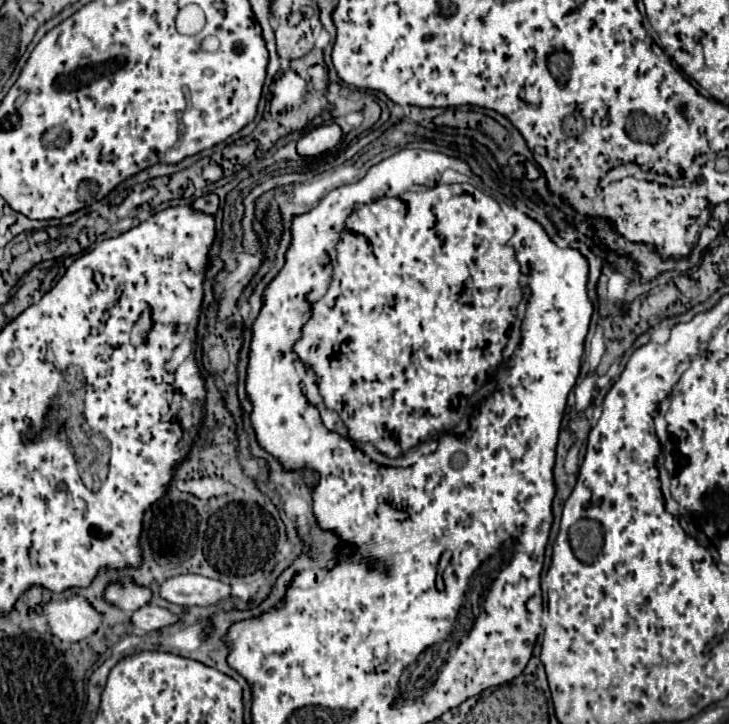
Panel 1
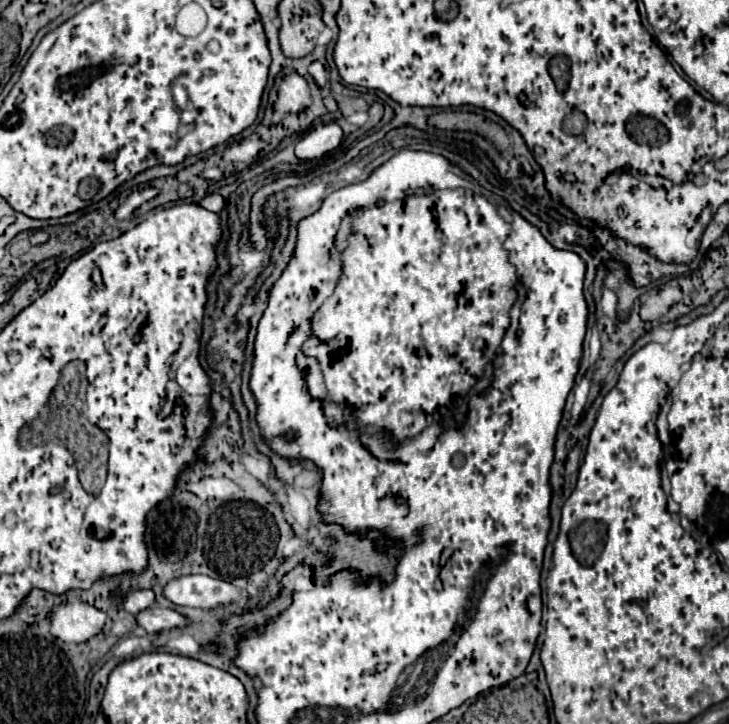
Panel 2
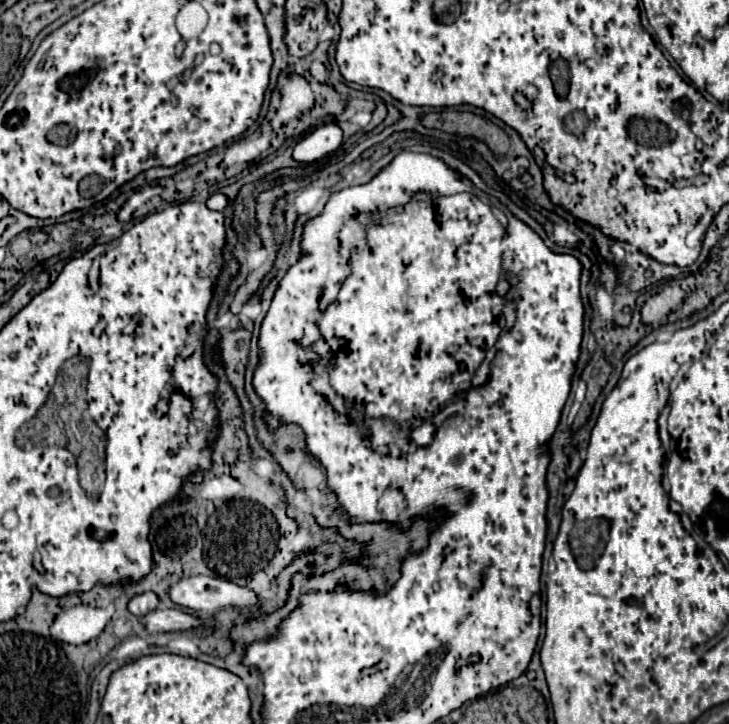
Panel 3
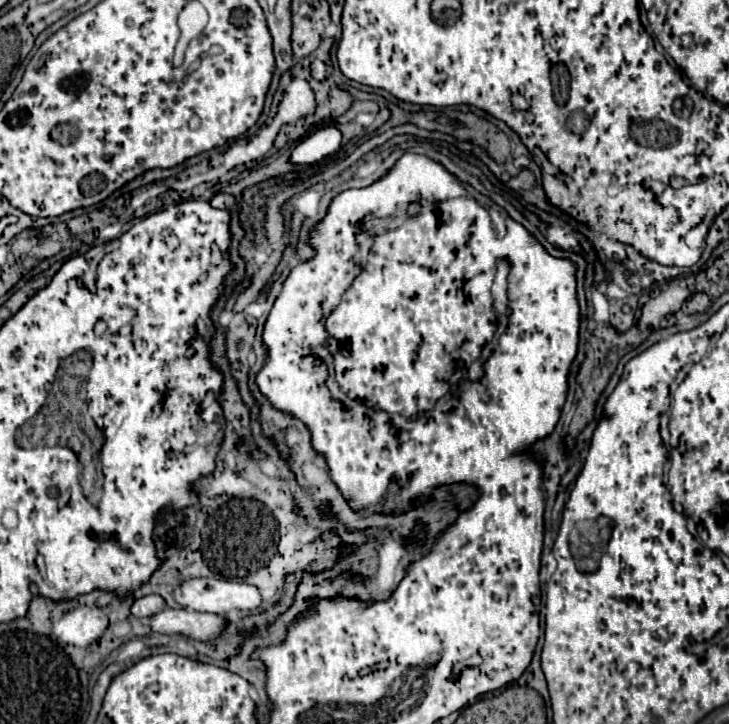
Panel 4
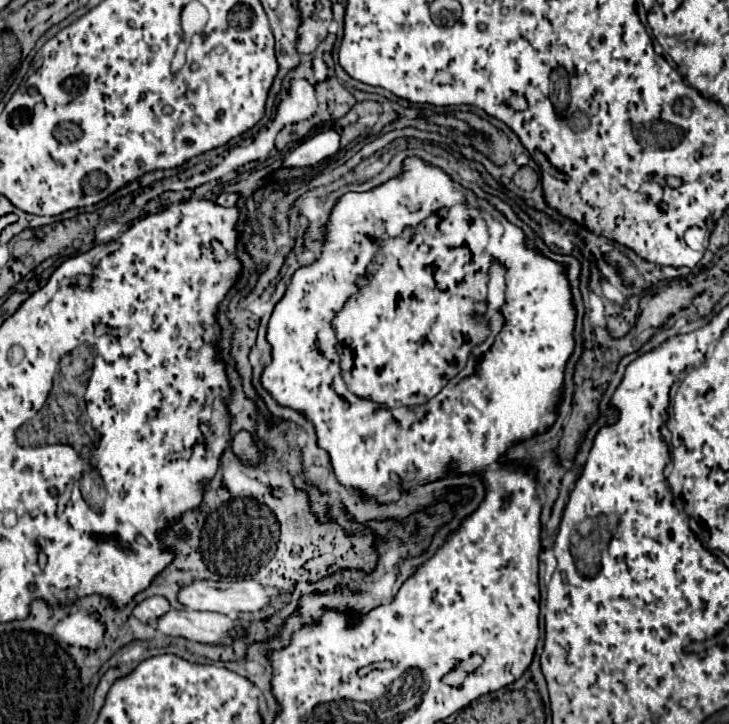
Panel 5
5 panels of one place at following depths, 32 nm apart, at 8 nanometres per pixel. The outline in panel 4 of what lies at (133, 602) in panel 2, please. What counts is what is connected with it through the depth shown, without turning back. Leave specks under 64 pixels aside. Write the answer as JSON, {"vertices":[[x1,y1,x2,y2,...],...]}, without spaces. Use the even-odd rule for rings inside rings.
{"vertices":[[150,594,150,596,144,596,140,600,134,600,134,606,132,606,132,614,136,618,140,618,140,620,142,618,148,620,148,618,152,618,154,614,158,614,162,610,166,610,166,602,164,602,162,596,156,596,156,594]]}

